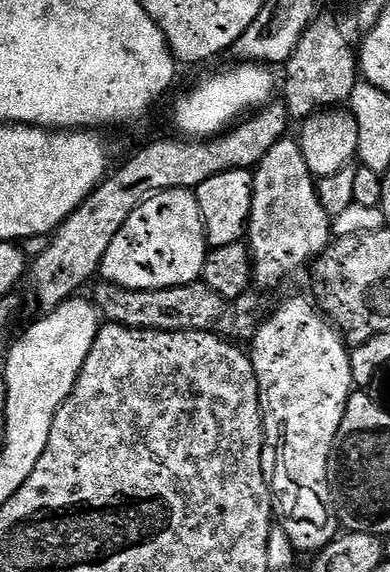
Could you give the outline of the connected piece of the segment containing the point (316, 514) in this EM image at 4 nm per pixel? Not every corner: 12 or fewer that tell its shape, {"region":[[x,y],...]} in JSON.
{"region":[[289,298],[251,340],[261,463],[295,550],[339,534],[350,347]]}

